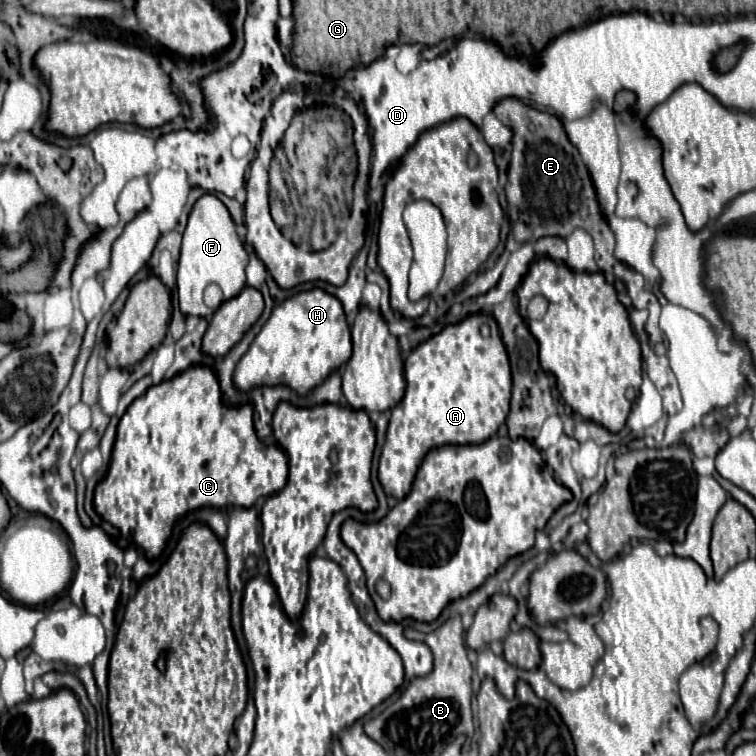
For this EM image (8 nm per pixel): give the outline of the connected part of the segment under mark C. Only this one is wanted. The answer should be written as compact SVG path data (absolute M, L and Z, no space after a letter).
M189 367L137 397L117 425L117 439L109 473L95 487L95 511L103 521L119 529L119 535L131 541L147 559L157 559L171 537L173 525L185 513L199 507L253 507L259 497L281 491L287 479L285 453L275 453L275 461L267 455L253 427L253 407L227 407L221 401L217 377L207 367Z

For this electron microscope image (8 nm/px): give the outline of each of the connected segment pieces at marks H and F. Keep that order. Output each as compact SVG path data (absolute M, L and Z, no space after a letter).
M323 289L301 291L273 307L271 317L253 339L247 353L239 359L233 373L233 383L237 391L249 391L263 385L285 385L299 395L307 395L333 371L345 365L349 355L351 333L341 301Z
M203 195L197 199L189 213L189 223L183 233L179 267L177 267L177 297L179 309L185 317L203 317L211 319L211 309L203 305L203 289L209 283L217 283L223 289L225 299L237 297L245 287L245 267L247 253L237 239L235 223L227 207L215 195Z

